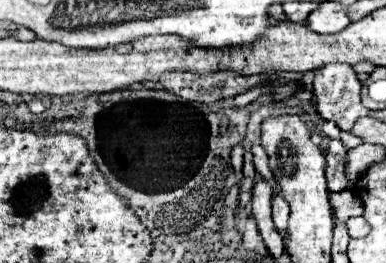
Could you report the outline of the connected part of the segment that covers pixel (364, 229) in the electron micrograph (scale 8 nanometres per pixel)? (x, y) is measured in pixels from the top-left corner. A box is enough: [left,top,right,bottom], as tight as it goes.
[346,216,370,238]

